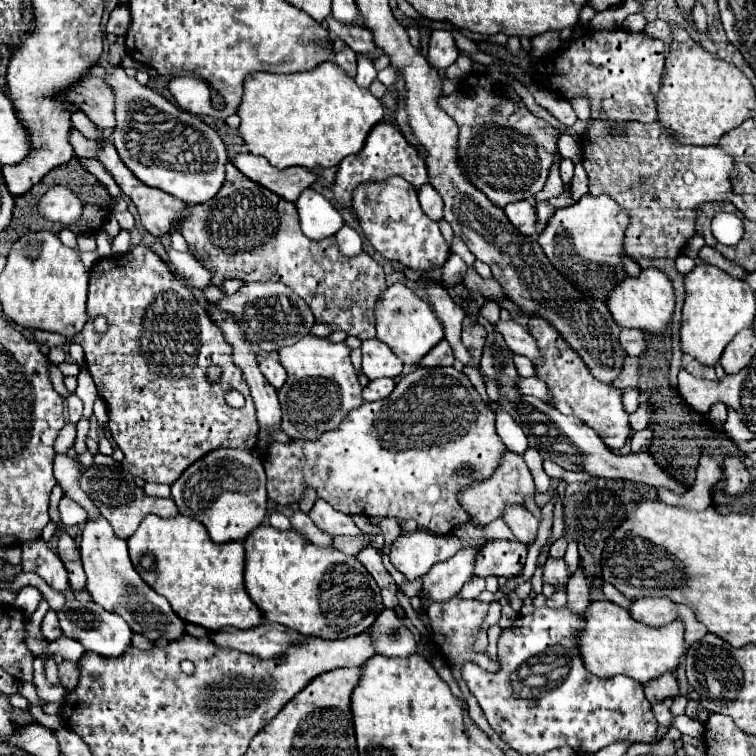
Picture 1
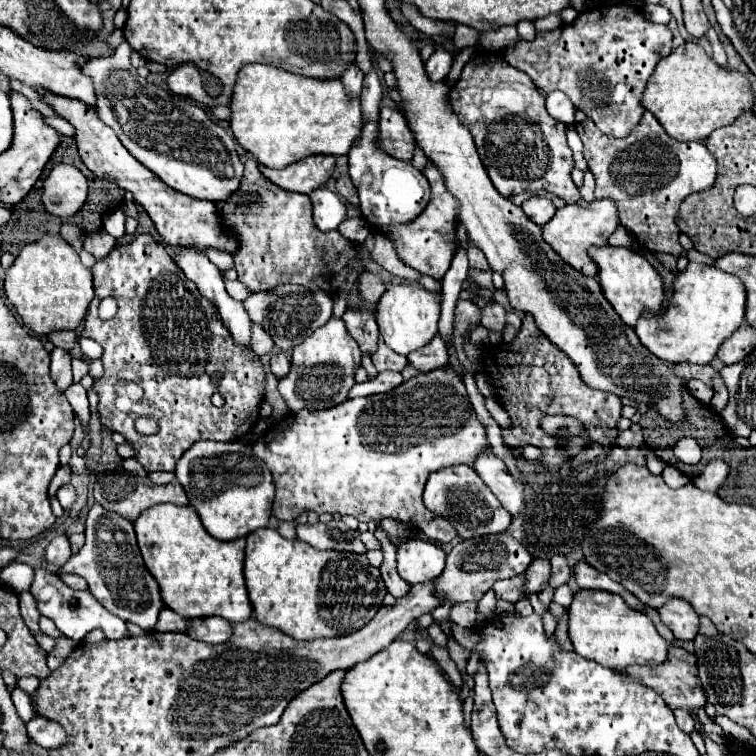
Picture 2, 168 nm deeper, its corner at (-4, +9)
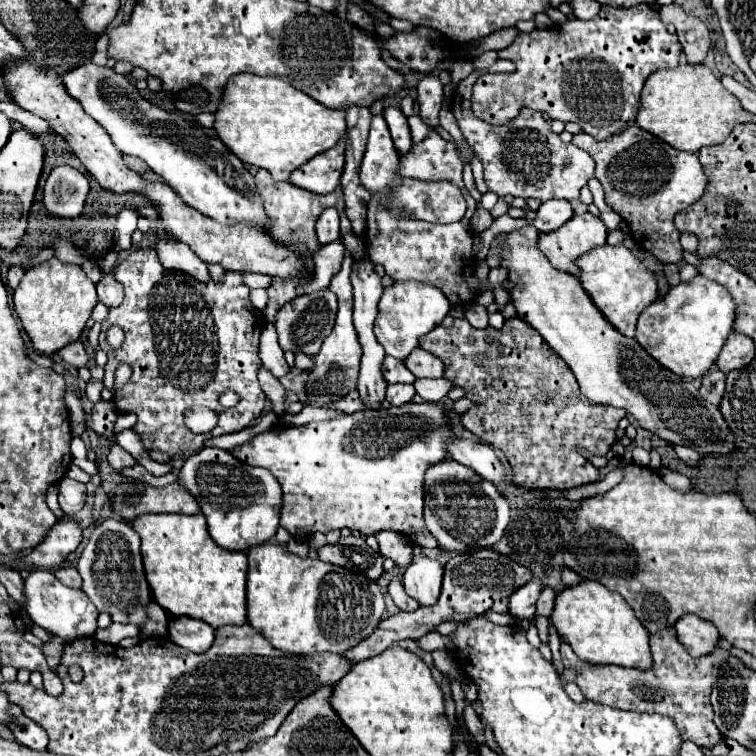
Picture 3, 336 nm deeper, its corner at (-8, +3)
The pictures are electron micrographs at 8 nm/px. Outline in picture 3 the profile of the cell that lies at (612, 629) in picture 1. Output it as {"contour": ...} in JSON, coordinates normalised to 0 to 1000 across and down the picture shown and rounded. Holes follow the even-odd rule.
{"contour":[[[771,767],[769,772],[747,778],[742,786],[737,786],[729,820],[739,841],[750,847],[763,868],[776,878],[816,878],[845,886],[861,884],[861,854],[856,831],[851,831],[837,804],[824,794],[821,786],[803,780],[792,770]]]}

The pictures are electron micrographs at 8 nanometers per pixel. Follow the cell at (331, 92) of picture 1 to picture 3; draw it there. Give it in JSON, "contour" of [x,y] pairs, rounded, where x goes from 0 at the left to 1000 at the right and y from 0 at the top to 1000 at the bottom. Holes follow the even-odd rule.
{"contour":[[[313,98],[303,103],[295,135],[284,151],[284,172],[287,180],[300,190],[300,196],[313,204],[324,217],[335,217],[340,222],[351,222],[358,228],[361,238],[372,241],[380,238],[388,225],[401,220],[414,206],[440,196],[456,180],[456,146],[446,143],[427,143],[411,127],[396,122],[385,111],[364,101],[337,101],[337,98]]]}

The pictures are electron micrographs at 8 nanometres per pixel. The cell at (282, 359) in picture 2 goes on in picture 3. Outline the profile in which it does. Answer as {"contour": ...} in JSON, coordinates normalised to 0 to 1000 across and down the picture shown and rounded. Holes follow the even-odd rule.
{"contour":[[[353,429],[351,437],[345,439],[345,458],[343,458],[343,474],[351,487],[361,492],[361,497],[372,500],[382,492],[382,481],[374,474],[374,463],[366,452],[366,439],[361,429]]]}

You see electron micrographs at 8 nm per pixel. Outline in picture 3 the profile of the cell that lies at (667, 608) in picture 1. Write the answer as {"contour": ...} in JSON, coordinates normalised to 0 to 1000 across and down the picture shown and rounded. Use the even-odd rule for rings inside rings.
{"contour":[[[919,812],[901,815],[893,823],[893,836],[896,836],[896,847],[919,870],[943,862],[948,854],[948,847],[951,847],[948,831],[940,823],[925,817]]]}

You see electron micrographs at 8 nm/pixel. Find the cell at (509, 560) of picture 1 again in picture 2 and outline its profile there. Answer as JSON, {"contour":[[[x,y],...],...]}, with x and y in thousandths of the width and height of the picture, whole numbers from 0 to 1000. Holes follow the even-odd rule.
{"contour":[[[647,706],[644,712],[626,712],[618,717],[607,717],[599,722],[599,728],[591,733],[591,746],[586,759],[575,770],[575,786],[581,786],[583,799],[597,796],[634,796],[644,780],[649,780],[649,772],[665,765],[679,765],[687,762],[697,754],[702,743],[702,733],[681,717],[673,706]]]}

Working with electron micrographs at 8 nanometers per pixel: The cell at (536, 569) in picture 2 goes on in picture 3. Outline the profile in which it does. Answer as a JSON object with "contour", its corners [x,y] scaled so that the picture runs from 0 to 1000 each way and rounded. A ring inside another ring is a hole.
{"contour":[[[700,767],[697,772],[692,772],[692,778],[681,780],[673,791],[673,810],[684,817],[697,817],[702,820],[708,815],[708,796],[713,791],[718,780],[718,772],[713,772],[713,767]]]}

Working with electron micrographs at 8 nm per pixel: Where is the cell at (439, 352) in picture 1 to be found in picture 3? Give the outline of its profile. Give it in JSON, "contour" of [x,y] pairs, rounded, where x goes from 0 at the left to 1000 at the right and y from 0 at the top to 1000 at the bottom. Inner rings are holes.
{"contour":[[[560,460],[544,466],[544,471],[536,476],[536,484],[546,492],[549,500],[586,500],[586,479]]]}

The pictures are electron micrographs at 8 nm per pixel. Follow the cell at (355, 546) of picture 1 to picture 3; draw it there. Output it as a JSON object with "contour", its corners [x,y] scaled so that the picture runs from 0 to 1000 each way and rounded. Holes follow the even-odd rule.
{"contour":[[[499,704],[501,730],[507,738],[517,738],[525,749],[538,749],[546,738],[546,720],[541,712],[525,704]]]}

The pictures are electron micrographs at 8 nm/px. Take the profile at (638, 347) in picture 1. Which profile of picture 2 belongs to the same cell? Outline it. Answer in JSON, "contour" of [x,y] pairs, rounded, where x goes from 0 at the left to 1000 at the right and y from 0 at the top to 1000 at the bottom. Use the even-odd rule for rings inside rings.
{"contour":[[[911,347],[890,373],[890,392],[882,410],[874,418],[866,415],[861,421],[845,421],[840,439],[853,460],[885,481],[938,481],[956,450],[962,450],[970,437],[985,426],[985,397],[988,386],[978,368],[948,357],[946,352]]]}

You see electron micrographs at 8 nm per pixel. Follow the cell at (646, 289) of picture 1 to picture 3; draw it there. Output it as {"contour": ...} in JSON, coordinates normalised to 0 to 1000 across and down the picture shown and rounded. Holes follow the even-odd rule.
{"contour":[[[792,325],[779,336],[771,336],[766,344],[769,354],[769,376],[776,381],[776,389],[787,399],[787,405],[800,415],[800,421],[813,429],[827,444],[837,447],[840,429],[845,415],[869,397],[869,370],[864,360],[858,360],[832,328],[821,325]]]}

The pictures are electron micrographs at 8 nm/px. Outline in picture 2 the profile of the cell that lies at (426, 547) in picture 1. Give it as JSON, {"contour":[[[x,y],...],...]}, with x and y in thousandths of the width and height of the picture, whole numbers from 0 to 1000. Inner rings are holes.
{"contour":[[[538,714],[525,725],[525,757],[544,775],[575,767],[589,751],[589,730],[567,714]]]}

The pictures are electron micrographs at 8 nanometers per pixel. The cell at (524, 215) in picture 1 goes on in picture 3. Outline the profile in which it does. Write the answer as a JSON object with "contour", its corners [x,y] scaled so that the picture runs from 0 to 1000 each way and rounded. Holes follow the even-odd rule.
{"contour":[[[724,265],[713,272],[705,299],[713,307],[731,307],[739,299],[745,299],[755,286],[758,286],[758,278],[750,265]]]}

